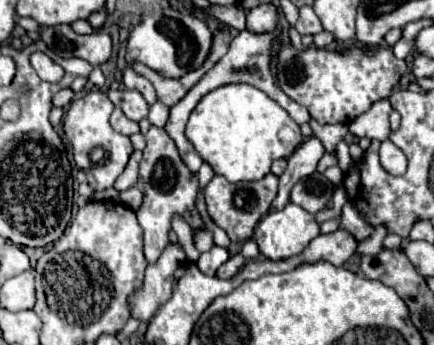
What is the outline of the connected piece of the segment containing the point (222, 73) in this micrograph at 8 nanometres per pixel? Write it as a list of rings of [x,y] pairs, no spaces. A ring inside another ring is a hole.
[[[246,29],[240,31],[238,37],[232,39],[228,53],[226,53],[212,69],[208,69],[208,71],[202,75],[202,79],[170,109],[170,119],[168,119],[168,123],[166,123],[164,129],[166,129],[168,135],[174,139],[174,143],[176,143],[176,147],[178,147],[180,155],[182,155],[184,163],[190,167],[190,171],[198,171],[204,161],[202,161],[202,157],[198,157],[198,151],[194,149],[194,145],[190,145],[190,141],[188,141],[186,135],[184,135],[188,117],[190,117],[190,113],[194,111],[194,107],[198,105],[198,101],[200,101],[206,93],[218,89],[218,87],[222,87],[222,85],[228,85],[228,83],[250,83],[250,85],[262,89],[262,91],[264,91],[268,97],[272,97],[280,107],[284,107],[284,109],[290,113],[290,117],[292,117],[298,125],[310,123],[310,113],[308,113],[308,109],[302,107],[302,105],[298,105],[296,101],[292,101],[288,95],[284,95],[284,93],[280,91],[280,87],[276,85],[276,81],[274,81],[272,67],[270,67],[270,57],[272,57],[272,49],[274,49],[276,41],[278,41],[278,35],[276,35],[276,33],[254,35],[254,33],[246,31]]]

